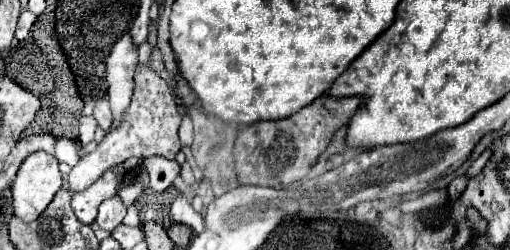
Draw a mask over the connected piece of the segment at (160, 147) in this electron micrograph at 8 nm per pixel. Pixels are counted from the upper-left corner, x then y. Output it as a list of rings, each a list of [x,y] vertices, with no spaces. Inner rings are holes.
[[[136,67],[136,87],[132,95],[132,103],[124,115],[122,125],[108,133],[96,147],[96,151],[82,155],[78,165],[68,173],[68,185],[72,193],[80,193],[90,187],[106,169],[118,165],[130,157],[146,159],[150,155],[164,155],[166,159],[174,159],[176,155],[176,135],[180,127],[180,113],[174,101],[174,95],[164,79],[160,79],[154,69]]]

